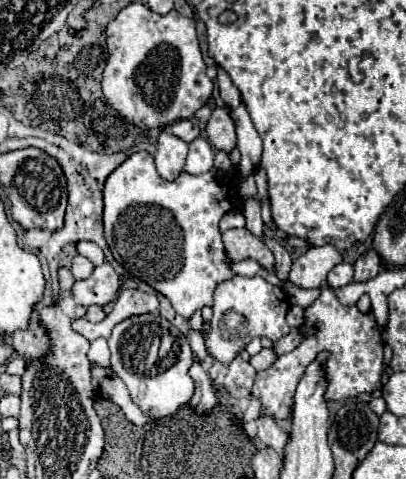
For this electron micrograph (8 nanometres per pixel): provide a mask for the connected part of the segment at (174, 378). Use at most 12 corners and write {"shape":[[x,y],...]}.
{"shape":[[146,313],[108,337],[110,367],[152,419],[190,401],[192,349]]}

